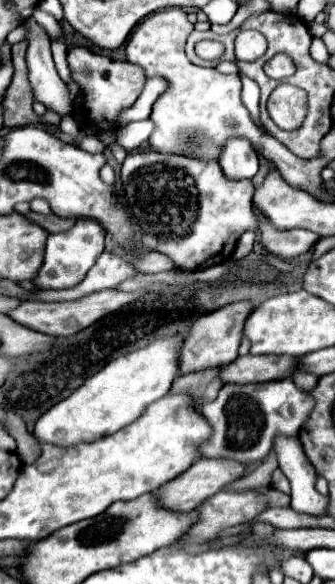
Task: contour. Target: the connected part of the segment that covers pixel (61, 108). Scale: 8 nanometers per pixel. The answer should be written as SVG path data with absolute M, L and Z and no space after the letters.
M34 18L24 20L28 26L28 80L32 86L34 100L54 110L60 116L72 116L72 98L68 86L60 80L50 52L50 38Z

